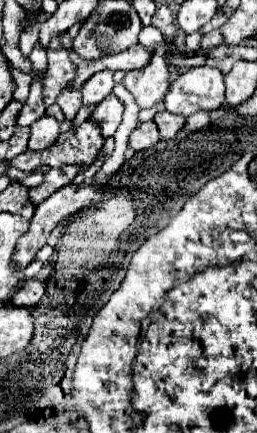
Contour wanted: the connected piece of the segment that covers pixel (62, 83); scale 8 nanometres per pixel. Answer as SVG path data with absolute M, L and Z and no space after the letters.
M53 39L53 43L49 43L49 47L47 47L47 59L49 59L49 67L45 71L45 81L43 81L45 107L53 105L57 101L57 95L75 77L73 63L71 63L67 51L63 51L63 47L59 47L57 39Z

